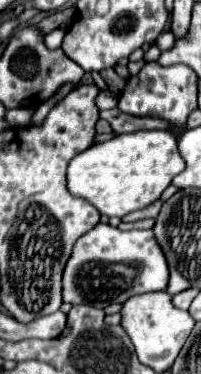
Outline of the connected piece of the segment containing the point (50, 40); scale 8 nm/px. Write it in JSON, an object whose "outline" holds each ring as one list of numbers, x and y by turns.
{"outline":[[58,27,57,29,53,30,45,36,45,44,50,49,59,48,62,44,65,33,66,29,64,27]]}

